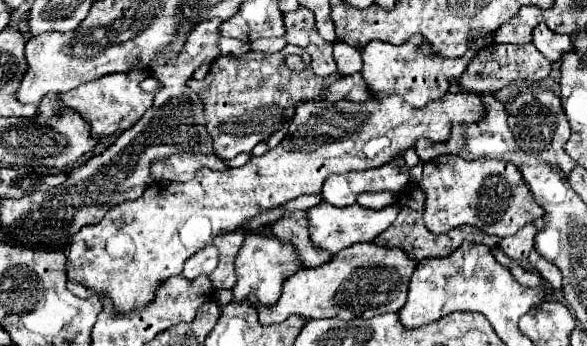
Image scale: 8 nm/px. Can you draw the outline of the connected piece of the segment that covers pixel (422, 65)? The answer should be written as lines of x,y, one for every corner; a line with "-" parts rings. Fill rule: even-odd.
415,33
403,45
371,41
367,47
361,49
361,55
363,55
361,73
363,73
365,83
375,93
377,99
387,97
391,93
399,93
407,103
413,103
413,105
425,105
427,101
439,99
439,97
443,97
443,91
447,91
447,77
455,77
455,75
463,73
463,67
467,67
467,61
475,55
475,51
471,51
471,49
461,59
425,55
423,41
425,41
425,37
421,33

